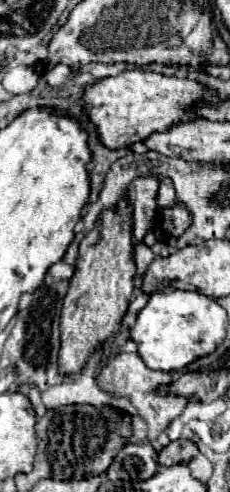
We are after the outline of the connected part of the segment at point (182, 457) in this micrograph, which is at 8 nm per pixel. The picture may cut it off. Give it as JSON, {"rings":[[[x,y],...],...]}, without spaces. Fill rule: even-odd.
{"rings":[[[176,440],[158,452],[158,464],[162,468],[174,464],[188,464],[196,456],[198,456],[198,448],[190,440]]]}

